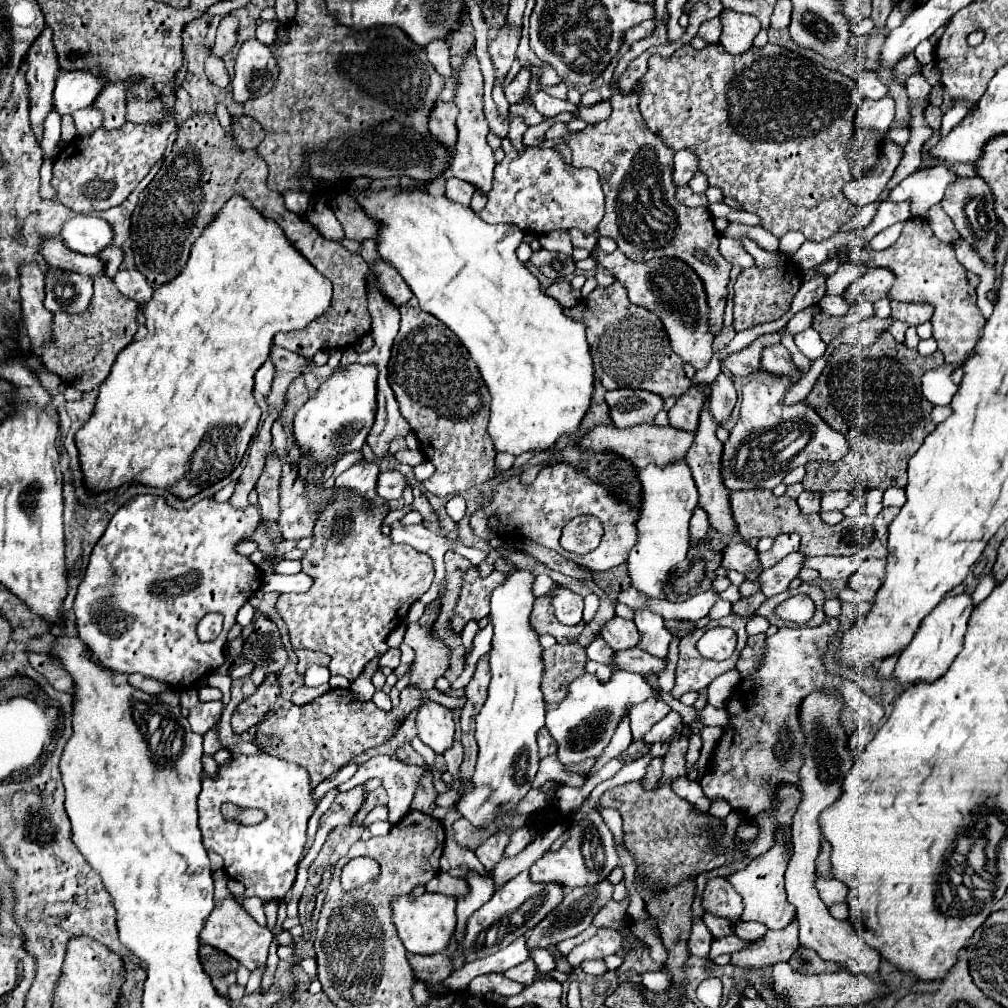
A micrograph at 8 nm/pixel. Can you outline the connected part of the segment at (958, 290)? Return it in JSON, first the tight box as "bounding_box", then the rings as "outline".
{"bounding_box":[849,218,985,364],"outline":[[[909,218],[905,222],[903,234],[895,246],[873,252],[863,248],[859,252],[849,254],[849,262],[869,268],[887,268],[895,274],[895,282],[889,288],[889,300],[909,300],[909,302],[927,302],[935,306],[935,314],[931,318],[933,324],[933,338],[939,344],[939,350],[945,356],[947,364],[959,364],[969,350],[981,338],[985,318],[977,308],[977,294],[975,288],[969,286],[965,278],[965,266],[957,260],[953,244],[937,240],[933,230],[927,226],[927,220]]]}

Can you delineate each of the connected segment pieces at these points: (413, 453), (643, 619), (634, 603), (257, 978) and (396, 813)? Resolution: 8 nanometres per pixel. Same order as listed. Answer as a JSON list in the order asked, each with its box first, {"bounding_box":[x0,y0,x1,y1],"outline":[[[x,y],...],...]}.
[{"bounding_box":[397,450,425,466],"outline":[[[399,450],[397,452],[397,460],[401,464],[409,464],[409,466],[417,466],[421,462],[425,462],[425,456],[421,450]]]},{"bounding_box":[633,606,671,658],"outline":[[[641,606],[635,610],[633,622],[641,634],[637,648],[641,648],[657,658],[665,658],[669,642],[671,642],[671,632],[665,628],[663,618],[659,614],[651,612],[647,606]]]},{"bounding_box":[617,586,645,608],"outline":[[[631,586],[623,588],[617,598],[619,598],[619,602],[623,602],[623,604],[627,604],[631,608],[637,608],[637,606],[641,606],[641,602],[645,602],[645,598],[641,598],[641,594],[637,594],[637,590],[633,590]]]},{"bounding_box":[245,966,265,996],"outline":[[[265,966],[257,968],[255,972],[251,972],[251,978],[249,978],[247,986],[245,986],[245,996],[253,994],[253,992],[255,992],[255,990],[261,986],[261,976],[263,976],[263,972],[265,972]]]},{"bounding_box":[337,756,425,824],"outline":[[[373,756],[359,766],[353,778],[339,784],[337,790],[345,792],[357,784],[367,782],[369,778],[381,778],[383,788],[389,794],[389,822],[395,824],[409,812],[409,804],[413,800],[417,782],[423,776],[423,772],[425,772],[423,768],[405,766],[403,762],[397,762],[397,758]]]}]

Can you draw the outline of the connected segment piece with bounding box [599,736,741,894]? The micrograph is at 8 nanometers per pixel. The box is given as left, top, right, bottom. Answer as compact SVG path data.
M679 736L669 742L669 750L663 758L663 778L661 786L655 790L643 790L641 782L623 784L617 788L607 790L599 800L599 810L603 808L615 808L619 810L623 818L623 846L633 854L637 872L645 888L651 894L661 894L683 880L691 880L699 876L701 872L713 870L717 866L735 862L741 858L741 842L735 842L731 850L725 850L723 854L715 854L715 848L721 840L721 834L725 830L723 822L711 818L709 814L701 814L697 810L689 808L689 802L683 798L677 798L671 790L671 778L685 776L685 752L687 752L687 738Z

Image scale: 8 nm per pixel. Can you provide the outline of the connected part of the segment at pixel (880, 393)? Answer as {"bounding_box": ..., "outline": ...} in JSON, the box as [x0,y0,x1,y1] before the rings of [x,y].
{"bounding_box":[801,332,943,492],"outline":[[[885,332],[873,346],[869,348],[855,348],[855,346],[841,346],[837,348],[827,366],[823,368],[819,380],[815,382],[811,394],[807,396],[807,402],[821,414],[821,418],[837,432],[843,432],[843,436],[849,440],[851,450],[845,458],[839,462],[809,462],[805,466],[805,478],[801,480],[803,488],[817,490],[817,492],[829,492],[829,490],[887,490],[889,486],[905,488],[907,484],[907,462],[909,458],[921,448],[927,434],[935,430],[935,424],[931,420],[933,404],[921,394],[921,376],[943,364],[941,352],[935,352],[927,358],[919,356],[917,350],[907,348],[905,344],[895,342],[895,338]]]}

